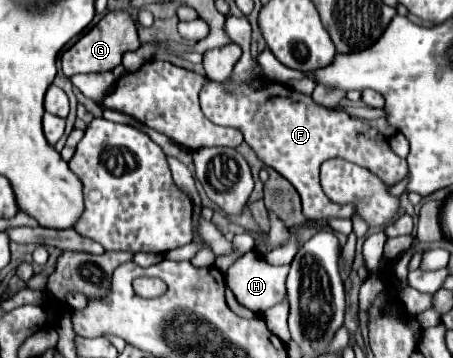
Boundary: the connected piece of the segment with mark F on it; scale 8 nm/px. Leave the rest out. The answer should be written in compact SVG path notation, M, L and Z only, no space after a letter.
M227 17L225 31L233 43L241 45L243 55L235 65L231 83L209 81L201 91L201 111L209 121L223 127L235 127L245 133L245 143L257 157L283 175L303 201L303 215L307 221L327 221L333 217L351 217L353 207L333 205L319 185L319 167L323 161L339 157L379 175L387 185L399 183L407 175L407 161L397 157L387 139L367 123L349 117L343 111L329 111L317 105L311 97L301 95L279 83L265 83L259 87L247 85L253 73L253 57L249 53L251 25L245 17Z

